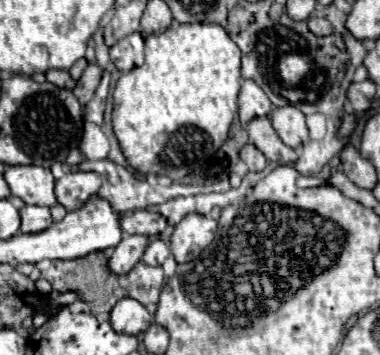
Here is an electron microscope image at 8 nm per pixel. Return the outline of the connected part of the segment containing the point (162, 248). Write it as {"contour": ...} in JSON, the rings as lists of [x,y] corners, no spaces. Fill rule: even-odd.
{"contour":[[[152,239],[146,247],[146,251],[144,251],[142,261],[148,263],[148,265],[162,265],[168,255],[170,255],[168,245],[162,239]]]}

